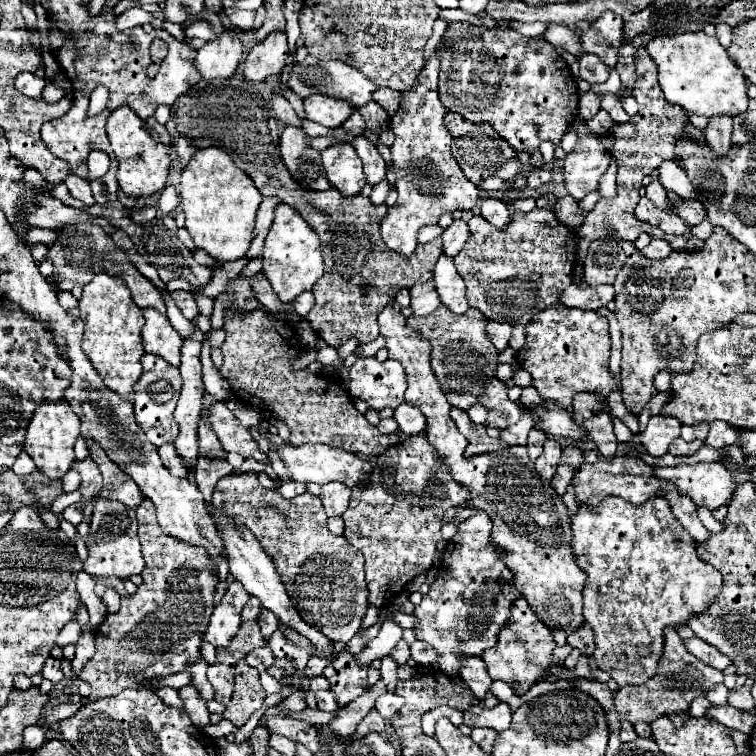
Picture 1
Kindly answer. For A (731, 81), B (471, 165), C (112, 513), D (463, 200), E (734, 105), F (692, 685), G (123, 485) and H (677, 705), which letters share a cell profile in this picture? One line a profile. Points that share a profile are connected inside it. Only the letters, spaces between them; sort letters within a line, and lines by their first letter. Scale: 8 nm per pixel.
A E
B
C
D
F H
G

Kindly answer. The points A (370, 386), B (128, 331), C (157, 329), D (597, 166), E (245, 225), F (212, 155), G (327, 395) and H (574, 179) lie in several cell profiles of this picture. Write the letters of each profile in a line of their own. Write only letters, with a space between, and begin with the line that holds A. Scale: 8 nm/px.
A
B
C
D H
E F
G

